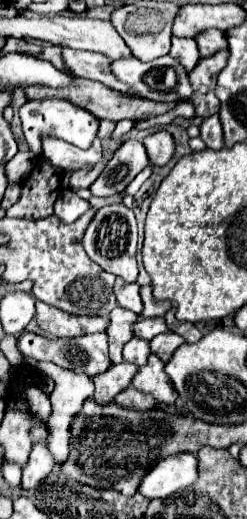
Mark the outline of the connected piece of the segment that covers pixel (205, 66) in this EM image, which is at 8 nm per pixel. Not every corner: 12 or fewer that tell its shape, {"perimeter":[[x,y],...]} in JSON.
{"perimeter":[[228,51],[202,57],[190,73],[198,117],[218,113],[216,77]]}

